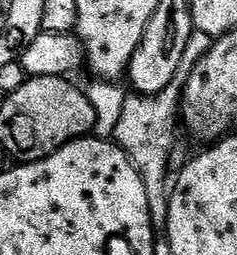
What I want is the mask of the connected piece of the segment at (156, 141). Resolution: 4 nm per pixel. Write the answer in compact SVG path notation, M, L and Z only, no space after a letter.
M194 29L188 43L182 52L180 63L172 82L162 92L146 96L139 94L127 95L122 108L122 115L115 128L113 141L122 147L133 164L139 170L143 178L143 184L150 192L167 189L166 178L172 156L176 150L178 140L178 124L180 125L180 113L185 85L189 83L194 68L208 54L213 47L215 39L208 33Z

